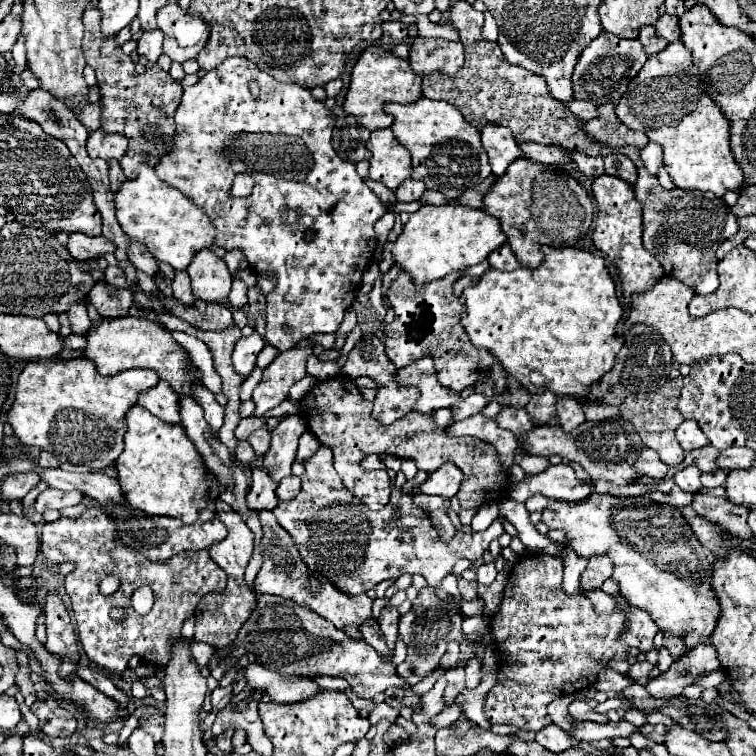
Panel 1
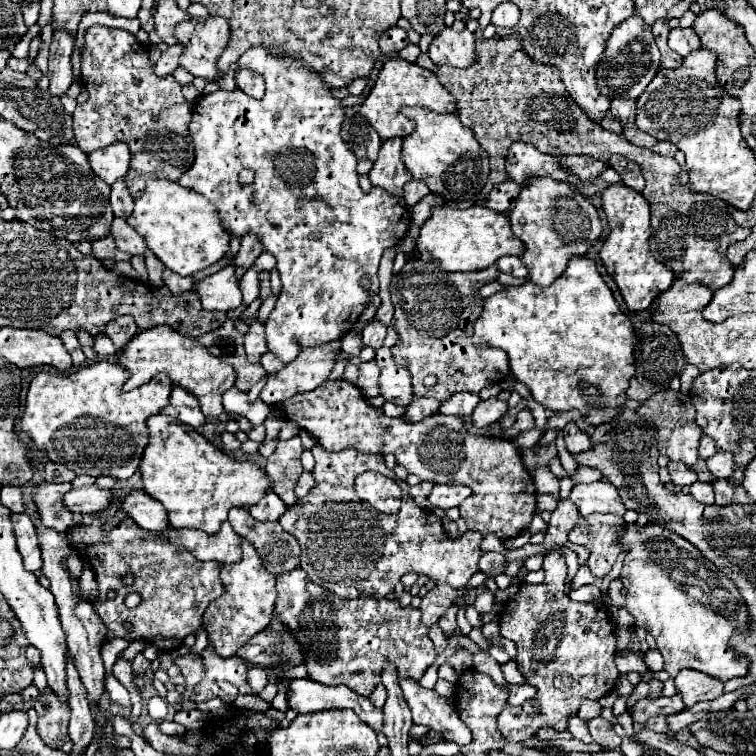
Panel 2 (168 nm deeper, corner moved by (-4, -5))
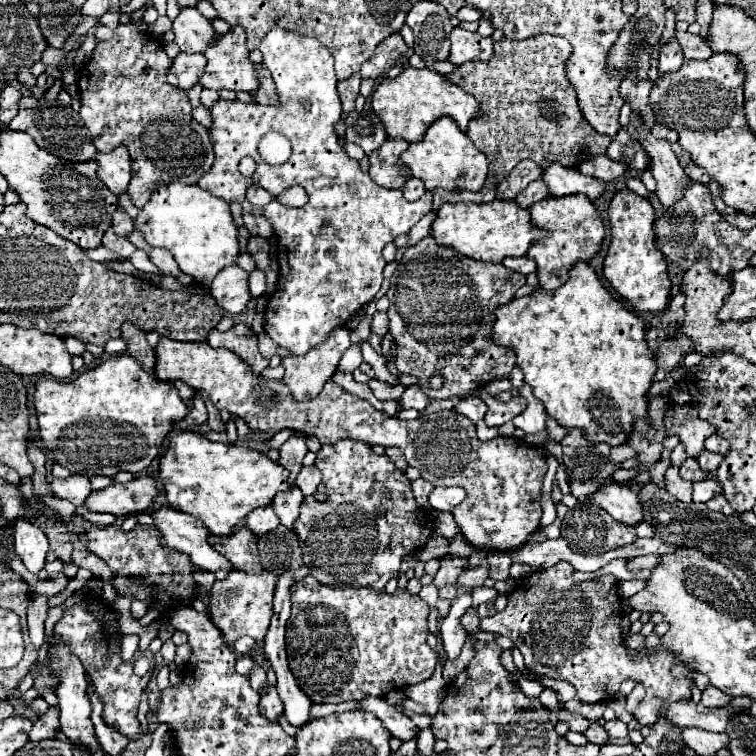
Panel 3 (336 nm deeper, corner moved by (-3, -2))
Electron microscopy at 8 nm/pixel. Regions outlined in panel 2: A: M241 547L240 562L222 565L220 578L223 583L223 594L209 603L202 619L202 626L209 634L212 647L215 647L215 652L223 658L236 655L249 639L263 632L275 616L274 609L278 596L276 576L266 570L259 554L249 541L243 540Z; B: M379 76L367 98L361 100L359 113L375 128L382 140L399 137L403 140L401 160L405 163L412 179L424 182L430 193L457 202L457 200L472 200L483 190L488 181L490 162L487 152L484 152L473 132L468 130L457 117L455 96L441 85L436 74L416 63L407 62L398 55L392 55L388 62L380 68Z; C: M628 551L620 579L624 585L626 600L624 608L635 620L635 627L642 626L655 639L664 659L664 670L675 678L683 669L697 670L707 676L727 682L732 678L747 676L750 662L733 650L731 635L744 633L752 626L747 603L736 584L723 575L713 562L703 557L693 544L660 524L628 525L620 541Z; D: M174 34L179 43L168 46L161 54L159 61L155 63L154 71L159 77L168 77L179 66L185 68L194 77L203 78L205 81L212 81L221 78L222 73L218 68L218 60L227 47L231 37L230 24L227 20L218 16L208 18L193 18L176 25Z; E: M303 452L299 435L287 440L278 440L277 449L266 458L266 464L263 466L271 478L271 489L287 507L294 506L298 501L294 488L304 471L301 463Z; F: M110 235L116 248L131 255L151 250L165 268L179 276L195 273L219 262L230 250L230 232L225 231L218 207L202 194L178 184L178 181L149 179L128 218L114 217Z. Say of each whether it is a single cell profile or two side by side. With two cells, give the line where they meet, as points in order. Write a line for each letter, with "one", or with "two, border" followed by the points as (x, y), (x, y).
A: one
B: two, border (455, 114), (424, 106), (405, 106), (401, 112), (415, 126), (402, 139)
C: one
D: two, border (179, 42), (182, 48), (179, 54), (180, 65)
E: one
F: two, border (126, 218), (126, 221), (138, 233), (148, 248)

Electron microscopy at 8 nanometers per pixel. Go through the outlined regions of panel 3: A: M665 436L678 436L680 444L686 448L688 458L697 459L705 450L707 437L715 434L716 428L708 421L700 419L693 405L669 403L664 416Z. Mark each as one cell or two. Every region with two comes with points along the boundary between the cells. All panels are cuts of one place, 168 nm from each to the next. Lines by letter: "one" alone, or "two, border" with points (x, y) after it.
A: one

